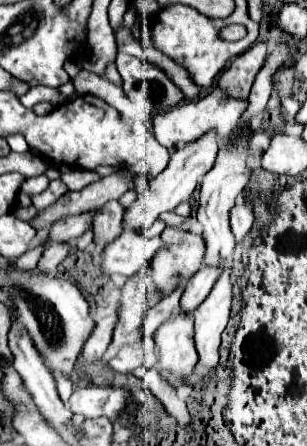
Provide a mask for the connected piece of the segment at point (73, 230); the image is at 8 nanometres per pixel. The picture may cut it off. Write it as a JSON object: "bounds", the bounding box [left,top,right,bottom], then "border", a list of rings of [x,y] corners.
{"bounds":[49,209,101,241],"border":[[[93,209],[81,215],[71,215],[65,219],[59,219],[59,223],[53,223],[51,231],[49,231],[49,241],[73,241],[79,235],[83,235],[85,231],[89,231],[93,227],[95,215],[101,213],[101,209]]]}

